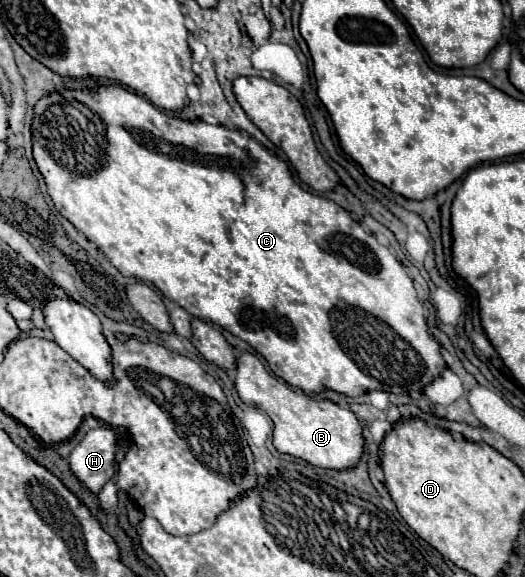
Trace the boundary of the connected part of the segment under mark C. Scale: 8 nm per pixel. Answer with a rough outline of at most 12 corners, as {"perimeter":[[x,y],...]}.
{"perimeter":[[37,102],[55,208],[305,392],[439,376],[413,280],[239,130]]}

